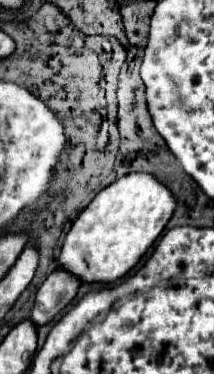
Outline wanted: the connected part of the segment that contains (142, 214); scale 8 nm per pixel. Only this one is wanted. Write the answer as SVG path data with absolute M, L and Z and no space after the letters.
M148 173L124 175L122 179L102 189L72 223L58 257L58 269L78 277L82 283L114 283L116 279L124 277L130 269L136 267L140 257L152 247L152 243L158 239L162 229L170 221L174 209L176 209L176 197L158 179L154 179Z

